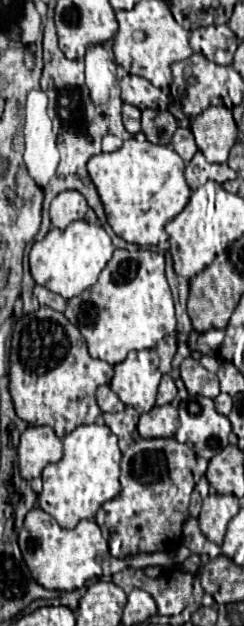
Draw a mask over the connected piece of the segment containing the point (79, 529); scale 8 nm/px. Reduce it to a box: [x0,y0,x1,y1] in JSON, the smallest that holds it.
[18,507,173,591]

